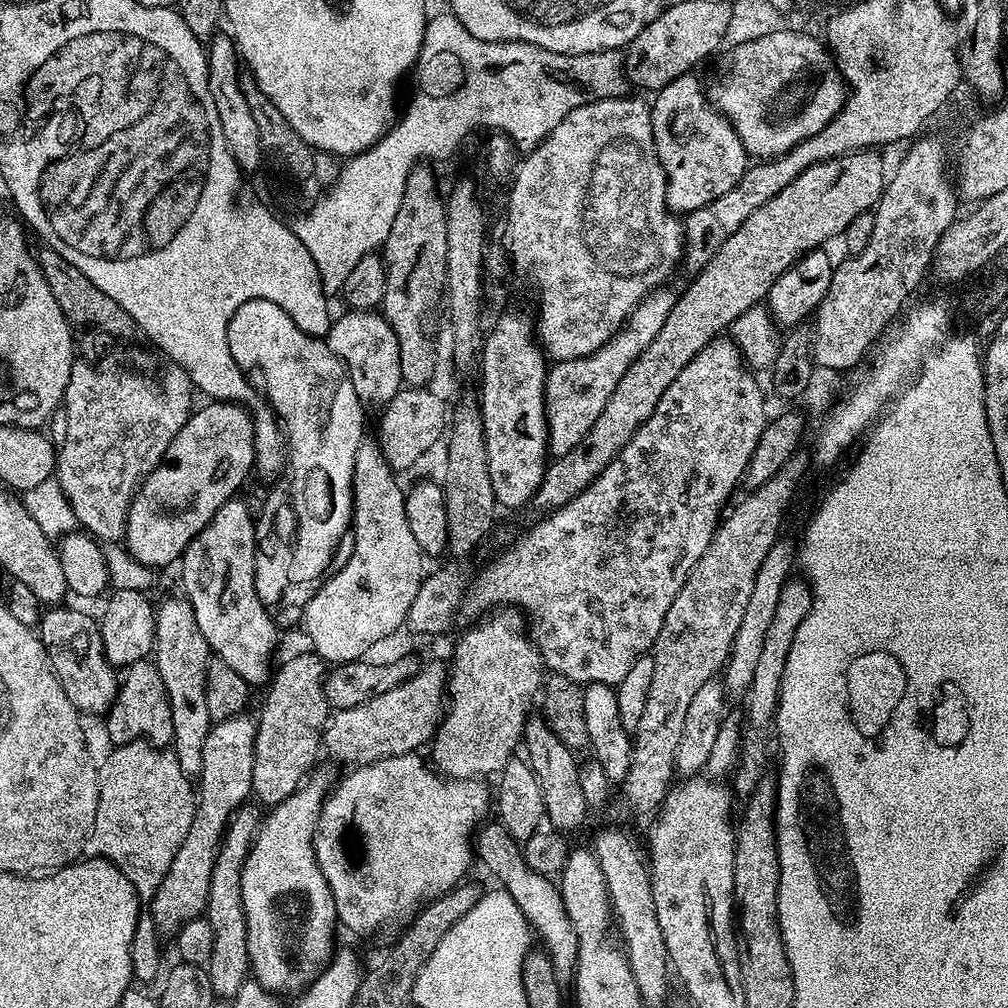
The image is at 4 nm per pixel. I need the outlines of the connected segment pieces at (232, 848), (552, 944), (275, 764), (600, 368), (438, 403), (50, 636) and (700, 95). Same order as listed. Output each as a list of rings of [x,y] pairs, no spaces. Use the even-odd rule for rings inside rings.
[[[245,806],[239,808],[230,818],[228,829],[216,851],[214,874],[210,874],[210,894],[206,905],[206,918],[214,930],[214,951],[210,954],[208,977],[212,987],[212,995],[216,998],[231,998],[242,990],[249,979],[248,947],[246,946],[246,914],[242,906],[242,870],[246,858],[250,854],[252,844],[256,841],[256,833],[262,823],[262,812],[259,807]]]
[[[485,822],[480,825],[474,837],[474,856],[484,863],[484,868],[492,876],[497,876],[499,887],[505,888],[518,902],[522,914],[528,920],[528,927],[541,940],[543,951],[548,953],[556,977],[562,982],[573,979],[578,958],[578,934],[566,906],[562,902],[559,887],[547,875],[536,873],[527,865],[524,849],[499,822]]]
[[[305,650],[290,657],[281,668],[279,665],[271,677],[268,697],[256,720],[254,742],[252,796],[260,799],[261,805],[275,806],[290,798],[316,766],[316,755],[321,755],[324,727],[330,715],[324,693],[325,675],[326,662],[315,652]]]
[[[661,286],[644,297],[624,327],[615,332],[592,356],[562,360],[549,367],[544,387],[544,409],[548,415],[548,452],[553,457],[570,454],[570,450],[574,450],[574,446],[578,446],[578,442],[590,434],[590,426],[594,426],[602,410],[606,410],[606,402],[610,394],[614,394],[614,386],[622,382],[622,374],[626,374],[638,354],[642,354],[642,350],[654,342],[654,334],[662,330],[662,322],[666,322],[666,314],[670,314],[677,298],[675,291],[668,290]]]
[[[402,388],[383,407],[378,424],[376,443],[393,471],[400,472],[412,467],[428,450],[432,449],[440,439],[445,437],[450,422],[450,410],[446,408],[443,398],[434,389]]]
[[[52,606],[41,615],[38,625],[40,641],[46,646],[54,674],[62,690],[66,690],[66,698],[70,698],[77,712],[107,713],[116,700],[118,676],[104,653],[99,623],[86,613],[68,607]]]
[[[696,74],[674,78],[655,93],[656,101],[651,101],[652,129],[654,130],[654,146],[658,150],[658,158],[664,167],[668,179],[666,198],[668,207],[673,213],[687,214],[714,202],[714,198],[722,198],[726,190],[730,190],[742,178],[742,174],[750,167],[750,157],[734,126],[723,114],[716,111],[706,88],[700,85]]]

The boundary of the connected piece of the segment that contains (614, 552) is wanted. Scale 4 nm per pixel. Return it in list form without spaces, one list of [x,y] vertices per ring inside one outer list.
[[[727,335],[717,336],[689,362],[686,370],[682,370],[682,374],[678,374],[678,378],[674,378],[674,382],[670,382],[670,386],[666,390],[666,394],[662,394],[654,414],[650,414],[650,418],[646,418],[644,425],[633,434],[632,440],[616,455],[612,464],[606,466],[606,470],[602,470],[600,477],[590,486],[586,486],[586,490],[582,490],[582,494],[578,494],[570,502],[566,502],[566,506],[556,508],[540,518],[540,521],[529,532],[522,533],[505,552],[498,553],[493,558],[492,564],[486,565],[465,588],[463,578],[448,568],[442,569],[441,572],[429,571],[423,582],[420,583],[418,594],[414,594],[414,602],[410,602],[406,621],[407,631],[417,632],[420,636],[436,636],[439,632],[451,630],[452,623],[455,622],[459,612],[466,619],[475,621],[493,610],[511,606],[523,613],[528,620],[532,619],[530,639],[540,651],[540,658],[544,662],[545,669],[558,675],[564,675],[573,683],[581,686],[585,684],[617,686],[620,684],[634,662],[637,662],[640,656],[645,655],[655,645],[658,634],[662,630],[662,622],[666,622],[666,610],[670,610],[670,602],[674,602],[674,598],[678,598],[678,590],[682,590],[682,586],[686,582],[690,570],[694,570],[698,558],[702,558],[702,554],[706,554],[706,546],[710,546],[712,535],[716,533],[722,519],[722,513],[729,507],[728,499],[731,498],[732,491],[736,487],[738,489],[741,487],[744,471],[754,454],[754,446],[758,446],[758,438],[762,438],[766,423],[764,392],[760,389],[759,382],[751,374],[753,375],[736,343]]]

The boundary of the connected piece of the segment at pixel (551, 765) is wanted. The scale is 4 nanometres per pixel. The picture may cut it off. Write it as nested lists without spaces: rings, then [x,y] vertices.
[[[540,718],[529,719],[524,725],[522,752],[538,778],[538,786],[542,786],[542,802],[547,823],[561,833],[571,834],[590,812],[586,794],[582,794],[581,765],[576,764],[577,753],[571,752],[562,742],[562,738],[558,738],[558,734],[554,734],[554,730],[550,730],[550,726]]]

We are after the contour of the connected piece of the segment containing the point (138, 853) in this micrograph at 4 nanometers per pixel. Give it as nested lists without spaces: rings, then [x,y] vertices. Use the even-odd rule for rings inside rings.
[[[135,740],[129,744],[117,744],[113,752],[99,765],[98,775],[98,810],[94,818],[94,826],[84,843],[83,855],[88,858],[109,860],[134,886],[141,901],[151,901],[152,893],[158,890],[162,878],[166,878],[166,870],[170,870],[170,862],[174,862],[174,854],[182,846],[182,838],[186,838],[186,830],[190,830],[190,822],[194,822],[196,813],[197,789],[193,781],[182,770],[175,751],[164,746],[148,743],[147,740]]]

